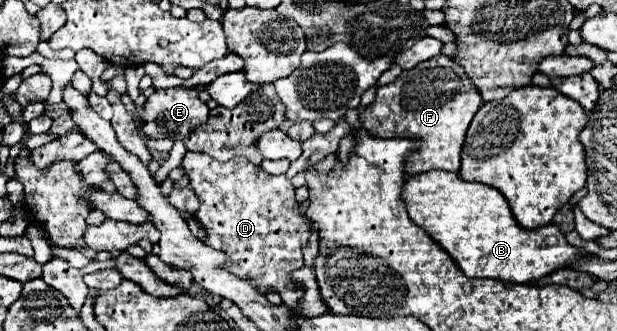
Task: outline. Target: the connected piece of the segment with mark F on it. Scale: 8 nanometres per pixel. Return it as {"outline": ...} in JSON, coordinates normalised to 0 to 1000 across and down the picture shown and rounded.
{"outline":[[[713,163],[661,218],[652,218],[639,260],[645,266],[639,290],[626,290],[626,260],[613,266],[603,320],[593,320],[583,344],[587,387],[609,417],[665,411],[681,423],[681,441],[658,477],[655,520],[661,532],[694,514],[742,520],[755,393],[768,344],[784,314],[778,278],[771,278],[771,260],[752,224],[752,205],[746,205],[746,193],[739,193],[733,175]]]}

